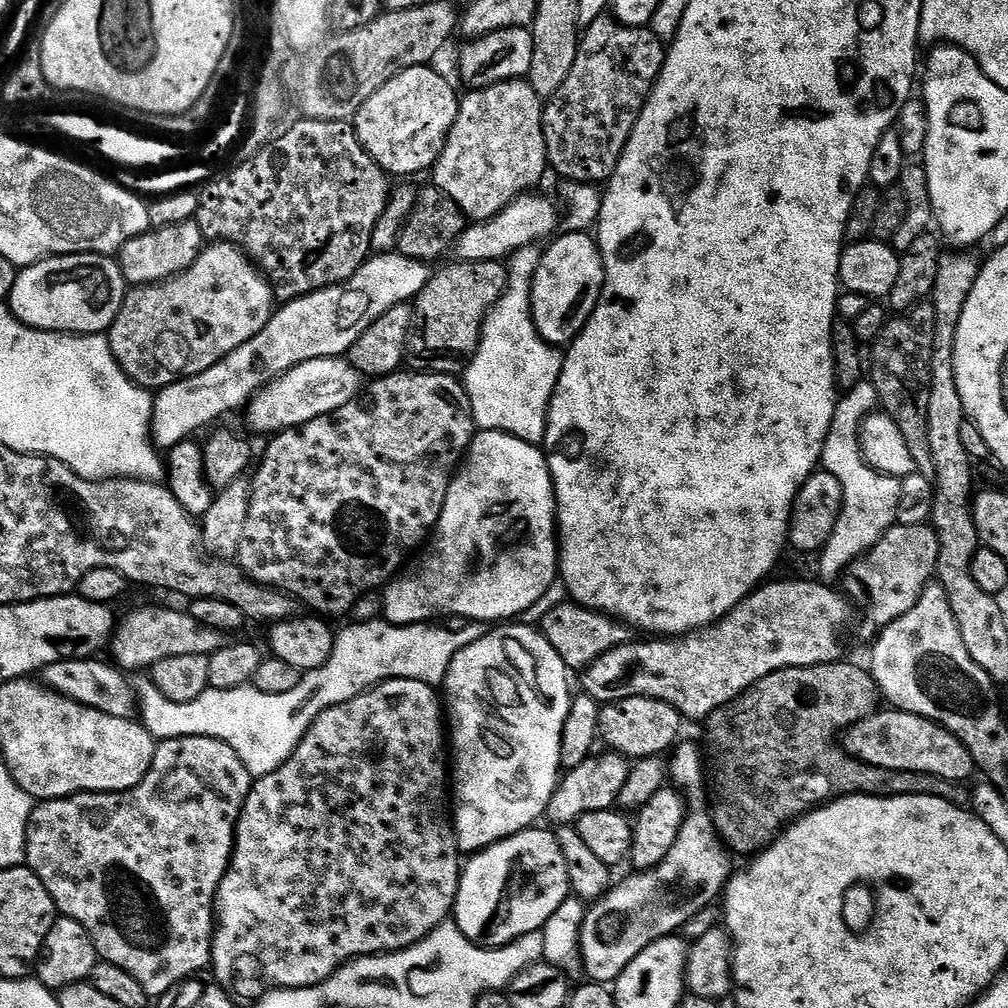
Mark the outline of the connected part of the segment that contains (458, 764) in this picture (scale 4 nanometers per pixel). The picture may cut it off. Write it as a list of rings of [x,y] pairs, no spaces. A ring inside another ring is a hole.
[[[504,624],[500,628],[500,632],[488,632],[485,636],[470,641],[465,648],[458,648],[451,653],[451,660],[444,675],[442,700],[446,705],[446,720],[450,725],[450,792],[454,797],[456,842],[461,853],[475,854],[488,848],[491,844],[505,840],[507,836],[513,836],[516,832],[533,827],[539,821],[536,819],[547,813],[548,804],[551,802],[552,795],[555,794],[558,781],[562,776],[561,736],[568,713],[570,713],[572,693],[570,694],[568,688],[569,667],[564,664],[564,660],[554,650],[554,646],[533,625],[530,627],[526,624]]]

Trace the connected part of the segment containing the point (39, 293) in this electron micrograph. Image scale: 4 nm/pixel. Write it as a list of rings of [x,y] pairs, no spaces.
[[[68,252],[65,256],[52,256],[49,260],[40,260],[20,272],[12,280],[12,289],[8,292],[7,307],[21,322],[31,328],[42,328],[45,332],[71,332],[84,330],[87,324],[96,320],[96,307],[108,300],[108,287],[112,284],[112,272],[108,269],[108,260],[96,252]]]

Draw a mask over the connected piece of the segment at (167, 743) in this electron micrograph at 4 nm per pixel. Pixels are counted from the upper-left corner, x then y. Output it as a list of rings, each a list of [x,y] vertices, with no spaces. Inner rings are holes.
[[[174,737],[159,741],[152,765],[133,783],[123,790],[85,790],[67,796],[57,796],[37,803],[29,816],[25,832],[25,854],[27,867],[46,886],[50,898],[56,904],[60,916],[68,916],[88,931],[97,957],[106,963],[120,967],[141,983],[149,997],[159,998],[182,980],[195,977],[199,968],[207,969],[212,956],[212,934],[214,931],[214,897],[228,861],[232,858],[232,846],[236,837],[236,817],[240,806],[248,797],[248,790],[254,783],[248,768],[238,754],[226,742],[214,737]]]

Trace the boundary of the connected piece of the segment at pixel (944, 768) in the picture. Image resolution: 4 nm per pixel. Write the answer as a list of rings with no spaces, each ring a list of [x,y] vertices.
[[[891,706],[883,710],[876,710],[872,715],[859,721],[857,724],[849,724],[843,729],[844,748],[849,757],[855,758],[863,764],[870,764],[878,768],[892,769],[901,774],[923,774],[925,777],[939,778],[944,782],[950,780],[964,780],[974,772],[974,756],[970,749],[959,740],[950,729],[943,724],[936,723],[930,716],[920,716],[917,713],[902,712]]]

